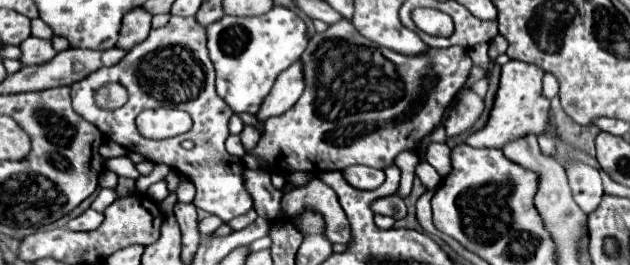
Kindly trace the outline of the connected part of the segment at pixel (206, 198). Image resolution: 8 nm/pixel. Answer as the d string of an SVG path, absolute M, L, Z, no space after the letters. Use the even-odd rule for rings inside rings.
M172 16L170 22L162 28L152 28L148 38L140 44L136 44L122 62L110 68L100 68L86 76L80 82L74 82L72 88L72 108L76 114L92 122L100 128L100 132L114 140L116 144L124 146L128 152L138 152L146 160L154 164L166 164L174 172L190 178L190 182L196 188L194 206L202 208L224 222L230 222L236 216L242 216L252 210L252 196L248 194L244 186L244 164L240 160L240 166L230 166L232 156L224 148L224 140L228 138L228 120L232 116L232 110L220 100L214 88L214 66L208 58L206 48L206 34L204 26L196 22L194 16ZM106 82L120 82L126 86L130 100L118 110L100 110L94 104L94 92L106 84ZM160 106L172 106L182 108L188 112L194 120L194 128L186 134L164 138L164 140L150 140L144 138L134 118L146 110L146 108L160 108ZM182 140L194 140L192 150L184 150L180 146Z

